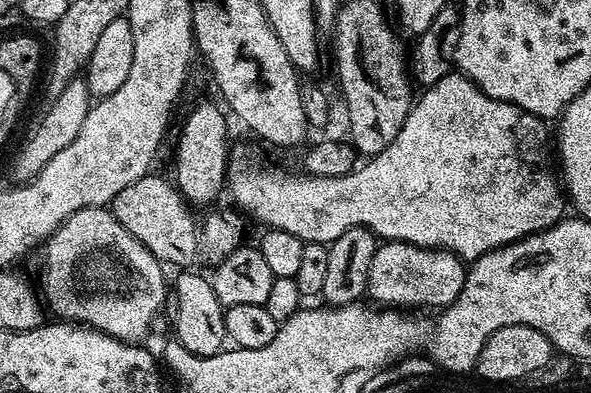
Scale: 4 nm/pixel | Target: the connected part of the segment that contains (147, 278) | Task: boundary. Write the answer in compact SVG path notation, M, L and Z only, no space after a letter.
M101 206L84 208L68 220L64 220L56 228L51 238L46 239L41 247L42 254L42 290L46 293L45 305L51 315L71 324L90 326L93 330L104 332L108 336L118 338L121 342L138 344L150 330L154 317L162 310L162 305L168 302L168 278L163 263L158 261L109 209Z

